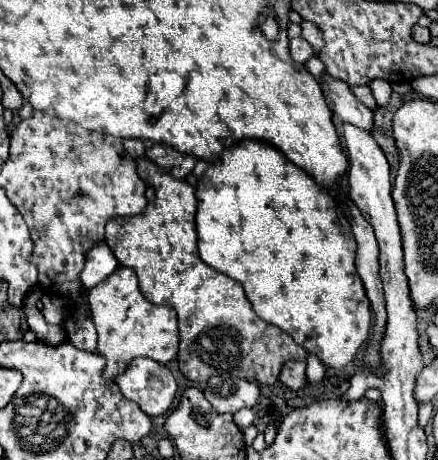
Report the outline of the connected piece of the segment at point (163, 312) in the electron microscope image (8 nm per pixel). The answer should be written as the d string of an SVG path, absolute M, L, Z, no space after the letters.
M119 266L111 278L97 284L93 290L87 290L93 322L99 334L97 352L105 358L103 378L115 380L121 376L135 358L153 358L161 364L171 362L177 356L179 346L179 328L177 314L171 306L155 306L147 302L137 284L137 274L133 268Z

